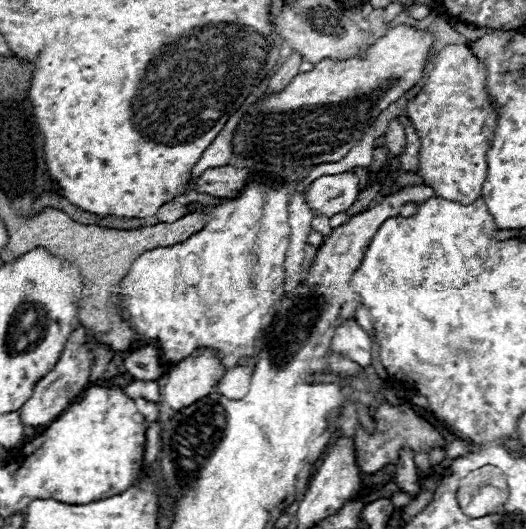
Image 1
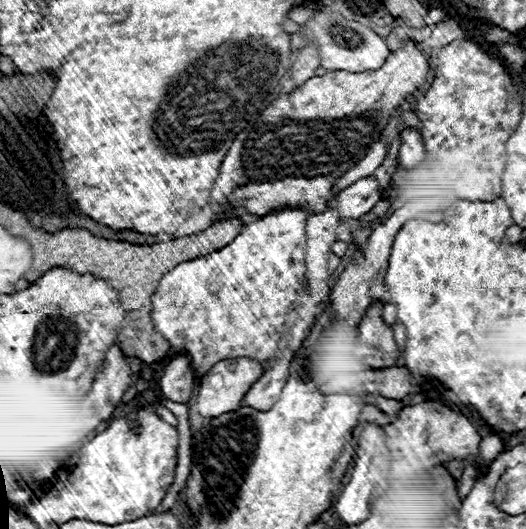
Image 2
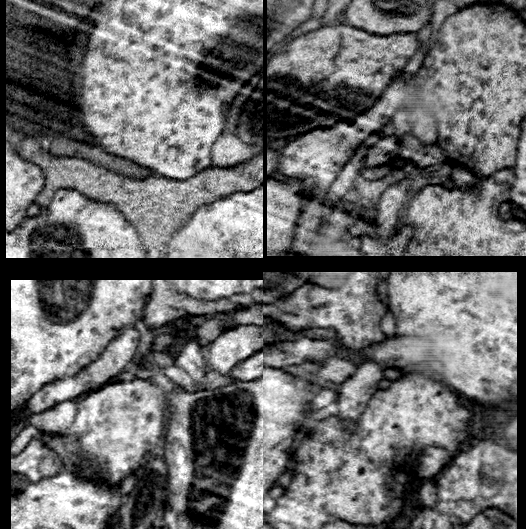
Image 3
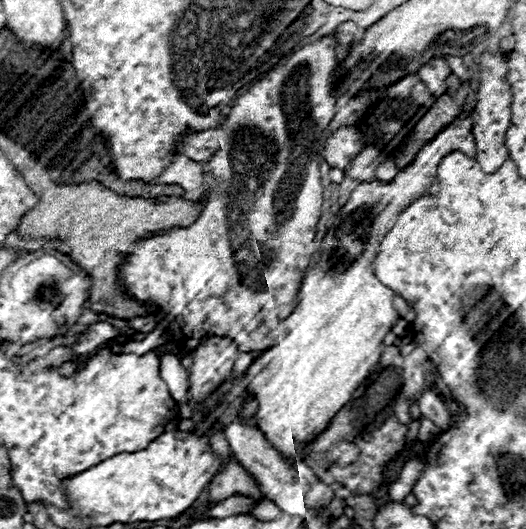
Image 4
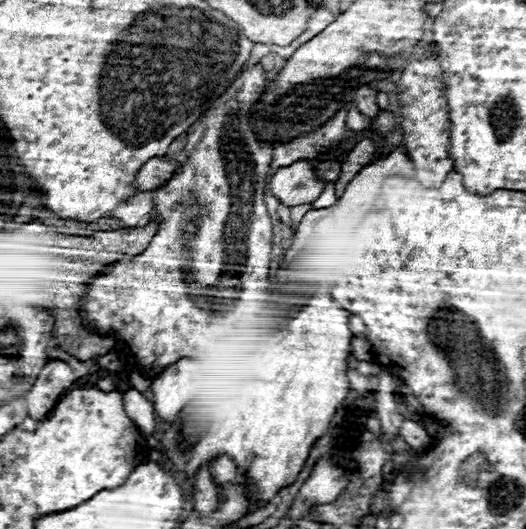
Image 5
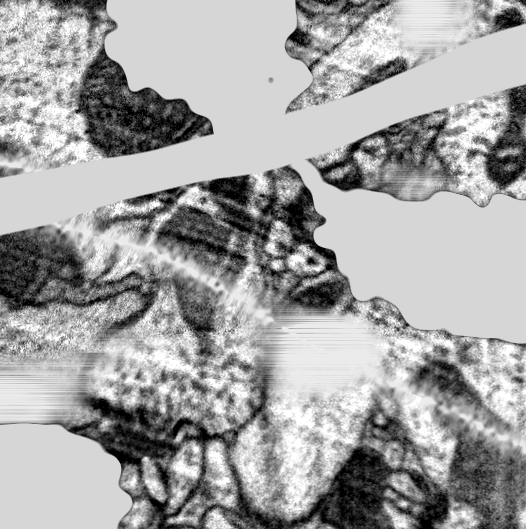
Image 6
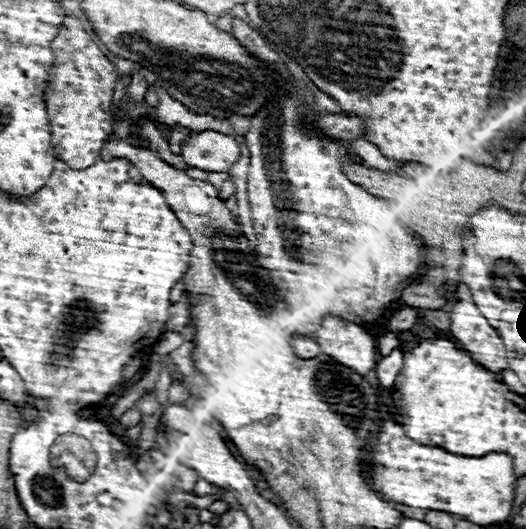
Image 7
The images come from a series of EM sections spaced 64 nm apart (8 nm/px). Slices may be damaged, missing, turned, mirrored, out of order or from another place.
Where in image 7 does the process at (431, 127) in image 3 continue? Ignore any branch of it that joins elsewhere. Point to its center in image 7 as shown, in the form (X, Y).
(136, 91)

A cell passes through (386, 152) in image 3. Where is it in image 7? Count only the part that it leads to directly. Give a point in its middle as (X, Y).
(210, 151)

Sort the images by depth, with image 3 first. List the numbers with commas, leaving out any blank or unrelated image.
3, 2, 1, 7, 5, 4, 6

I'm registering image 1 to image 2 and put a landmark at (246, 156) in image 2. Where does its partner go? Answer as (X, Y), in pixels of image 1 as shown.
(231, 144)

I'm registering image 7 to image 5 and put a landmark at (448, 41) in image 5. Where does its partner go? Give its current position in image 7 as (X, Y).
(50, 28)

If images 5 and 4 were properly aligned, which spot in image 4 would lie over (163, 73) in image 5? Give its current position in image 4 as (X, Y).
(237, 24)

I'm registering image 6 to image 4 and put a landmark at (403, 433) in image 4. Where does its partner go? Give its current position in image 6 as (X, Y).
(390, 522)

